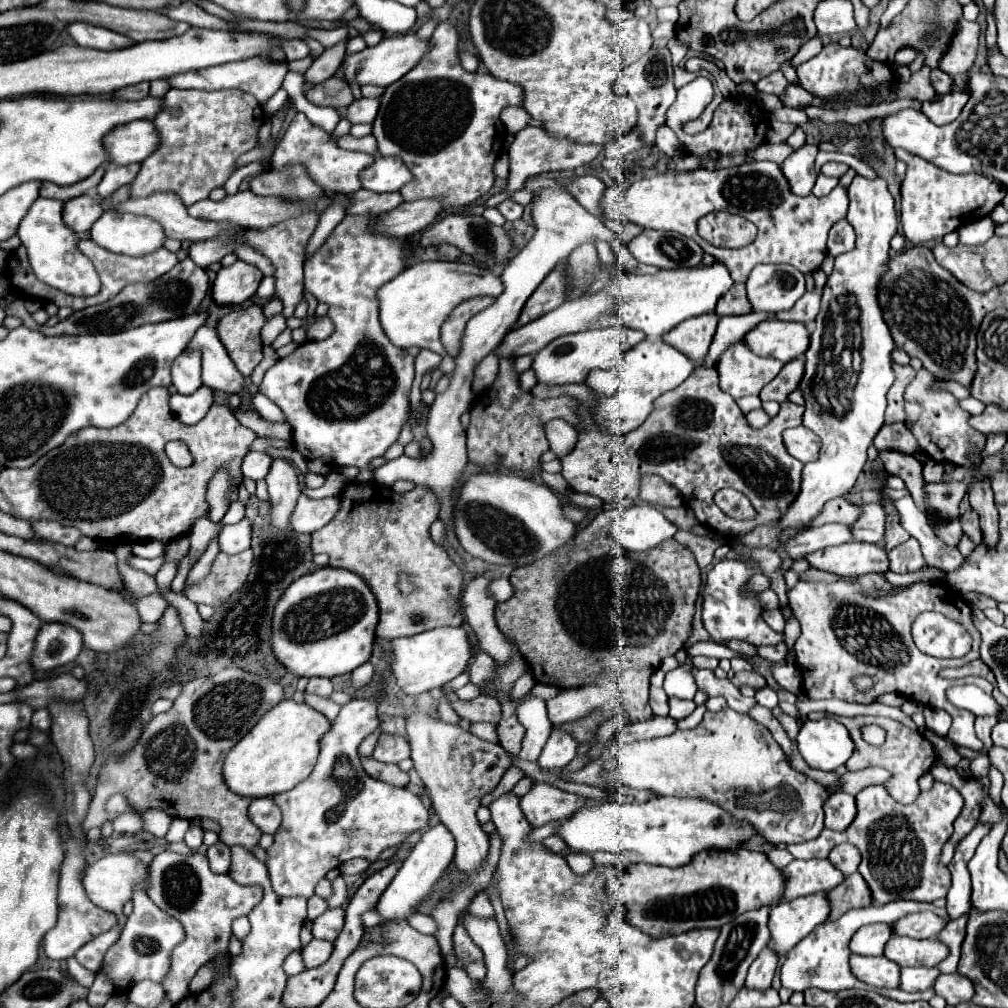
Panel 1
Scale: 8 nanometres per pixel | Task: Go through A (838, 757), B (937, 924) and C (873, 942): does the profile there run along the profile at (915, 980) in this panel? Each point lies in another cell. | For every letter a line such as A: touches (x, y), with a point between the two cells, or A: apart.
A: apart
B: apart
C: apart

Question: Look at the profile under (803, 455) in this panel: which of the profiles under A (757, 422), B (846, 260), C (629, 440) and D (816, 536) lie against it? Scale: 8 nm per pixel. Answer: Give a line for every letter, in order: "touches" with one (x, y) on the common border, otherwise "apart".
A: apart
B: touches (820, 442)
C: touches (786, 446)
D: apart

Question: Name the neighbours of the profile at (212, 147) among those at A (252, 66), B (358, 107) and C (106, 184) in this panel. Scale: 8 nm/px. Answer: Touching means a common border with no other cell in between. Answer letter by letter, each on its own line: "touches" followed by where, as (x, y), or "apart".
A: touches (222, 88)
B: apart
C: touches (137, 174)

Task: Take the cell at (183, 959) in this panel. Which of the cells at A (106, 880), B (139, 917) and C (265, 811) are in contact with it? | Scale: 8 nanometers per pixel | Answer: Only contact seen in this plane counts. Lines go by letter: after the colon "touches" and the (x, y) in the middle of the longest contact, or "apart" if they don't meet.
A: touches (148, 879)
B: touches (174, 918)
C: apart

